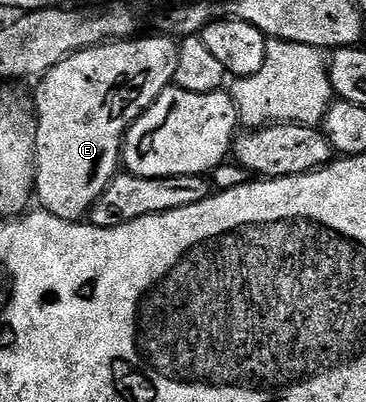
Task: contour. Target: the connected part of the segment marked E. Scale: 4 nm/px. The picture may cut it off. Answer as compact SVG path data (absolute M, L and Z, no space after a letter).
M139 35L127 37L125 41L107 41L105 45L94 45L91 49L81 49L62 61L56 63L37 82L38 94L32 100L32 109L36 114L34 126L34 193L36 201L40 204L41 212L56 215L56 219L81 222L89 214L96 199L108 187L108 183L119 172L120 158L122 155L122 143L126 140L126 130L130 124L141 115L147 107L155 101L164 90L171 88L174 72L176 71L176 59L178 58L178 41L169 35Z

